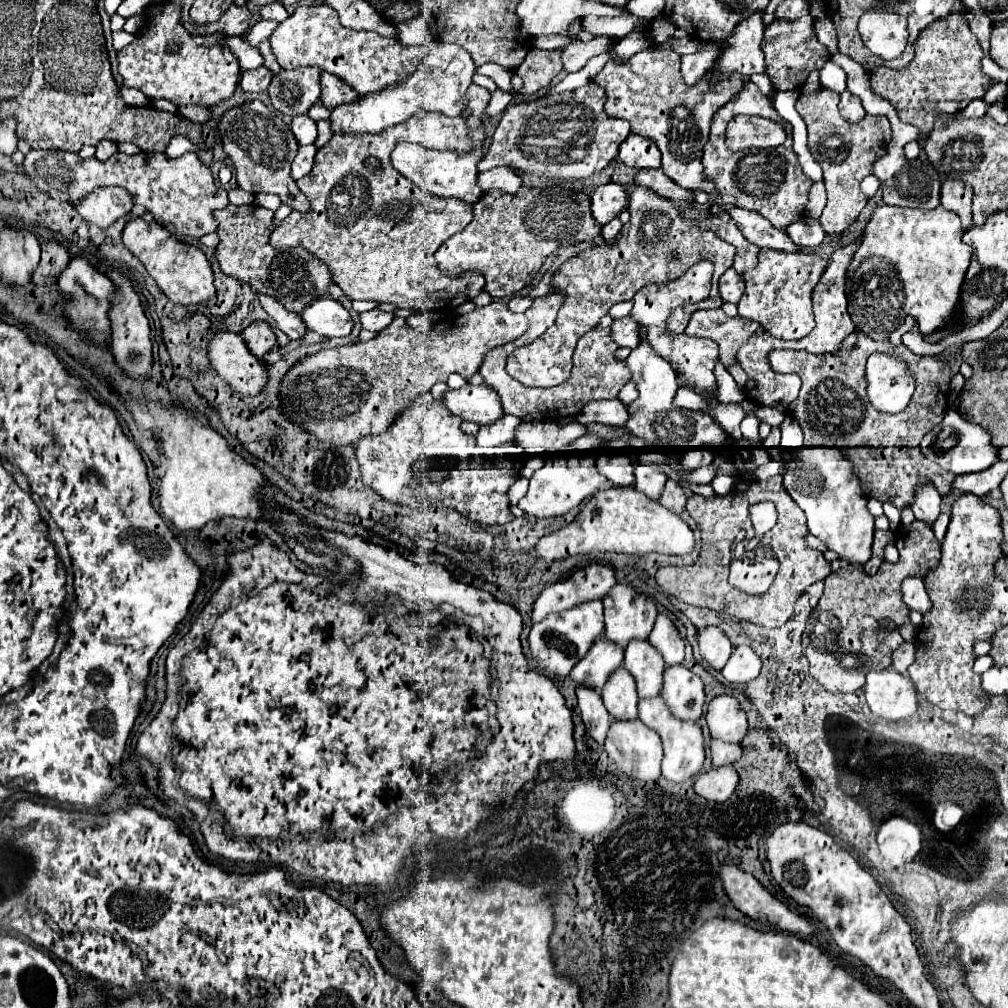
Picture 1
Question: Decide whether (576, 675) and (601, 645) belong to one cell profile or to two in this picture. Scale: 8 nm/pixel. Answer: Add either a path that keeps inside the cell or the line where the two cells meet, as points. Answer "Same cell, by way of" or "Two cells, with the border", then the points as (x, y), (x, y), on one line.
Same cell, by way of (588, 660)

